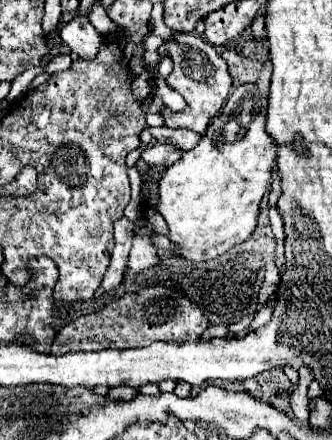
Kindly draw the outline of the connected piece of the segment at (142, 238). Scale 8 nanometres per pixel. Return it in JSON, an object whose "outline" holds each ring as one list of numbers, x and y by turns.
{"outline":[[136,234,132,250,130,250,130,258,128,258,126,278,136,276,138,272,158,264,160,260,162,260,162,256,158,254,158,248,152,242,152,234]]}

